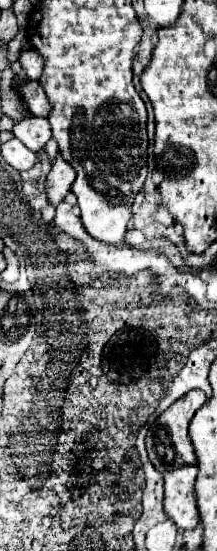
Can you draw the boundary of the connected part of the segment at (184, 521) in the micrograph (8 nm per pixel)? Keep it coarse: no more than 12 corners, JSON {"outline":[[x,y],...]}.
{"outline":[[196,465],[164,475],[164,511],[180,529],[200,523]]}

